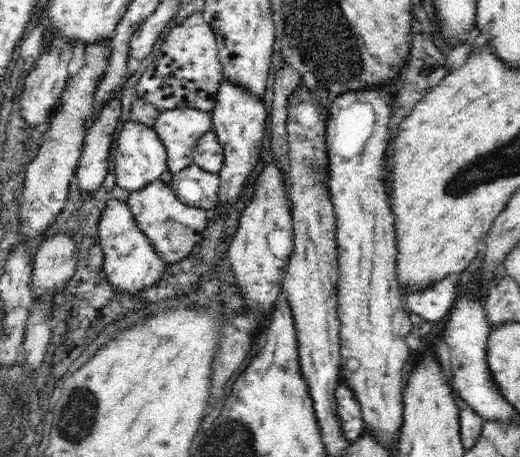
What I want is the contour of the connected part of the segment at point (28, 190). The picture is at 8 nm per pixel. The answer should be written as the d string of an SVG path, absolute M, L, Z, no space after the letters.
M102 38L84 50L84 66L62 91L62 102L51 117L47 130L42 132L40 152L26 166L26 182L19 208L20 230L24 236L37 236L52 226L68 200L71 178L75 176L88 123L95 112L98 84L106 73L111 56L111 40Z

